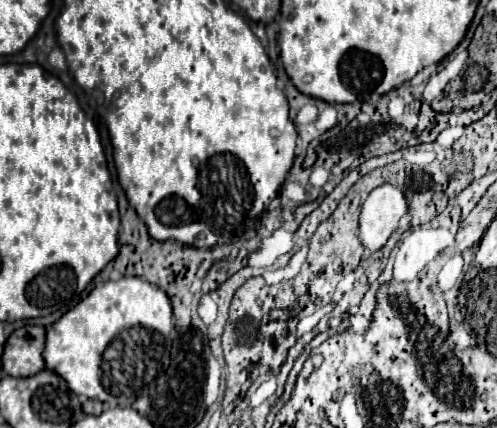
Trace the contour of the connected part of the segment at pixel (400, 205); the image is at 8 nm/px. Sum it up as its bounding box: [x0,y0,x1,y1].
[360,184,408,252]

